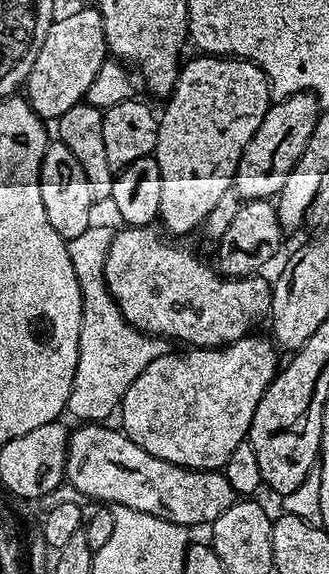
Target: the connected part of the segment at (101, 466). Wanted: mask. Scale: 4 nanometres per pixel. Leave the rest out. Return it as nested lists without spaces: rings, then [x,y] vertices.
[[[84,424],[79,427],[81,430],[73,429],[68,440],[68,460],[66,463],[66,482],[72,485],[80,494],[85,494],[88,498],[97,498],[100,504],[115,504],[116,506],[128,506],[131,510],[137,510],[143,514],[152,514],[156,518],[165,518],[170,523],[176,523],[185,528],[193,528],[198,524],[211,524],[216,518],[232,506],[234,501],[234,491],[232,485],[226,480],[224,474],[217,470],[194,470],[187,469],[184,466],[170,464],[166,460],[162,460],[158,456],[150,456],[150,452],[146,452],[142,448],[138,448],[138,444],[134,444],[134,440],[130,440],[127,434],[119,429],[111,430],[108,424]]]

